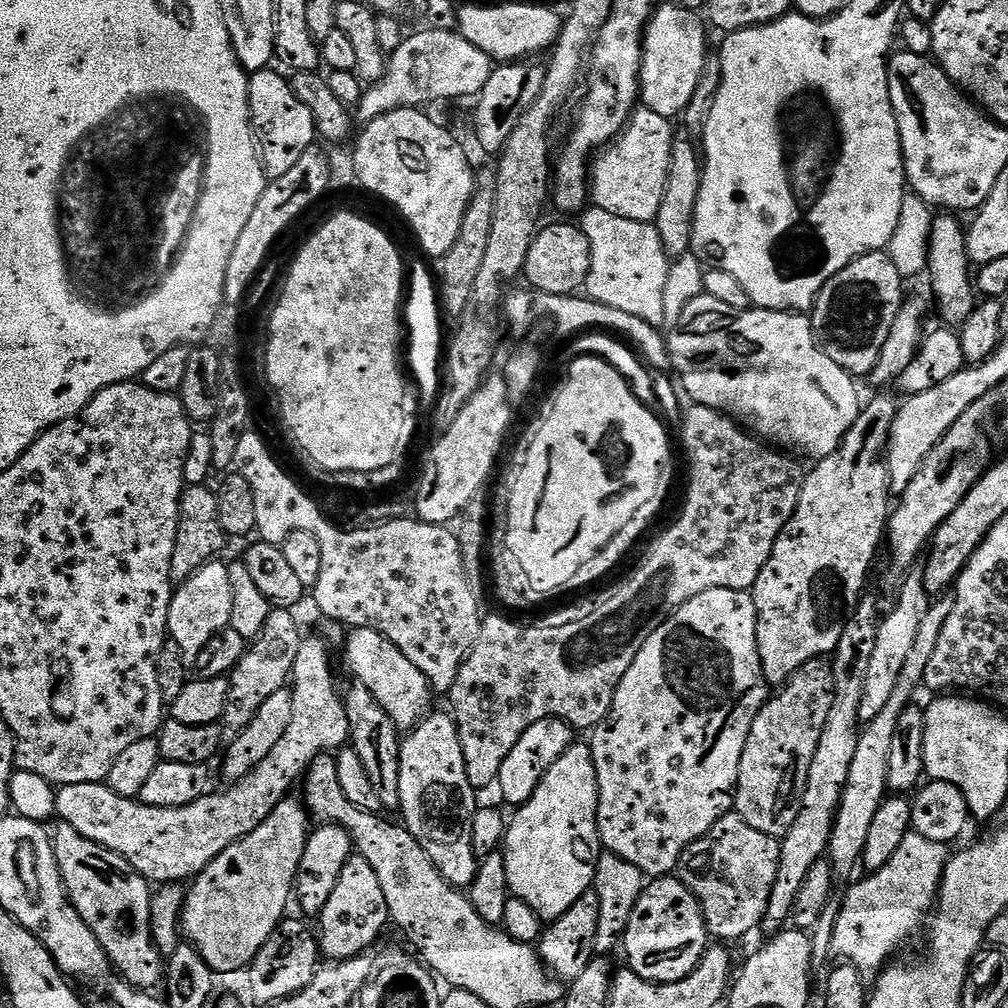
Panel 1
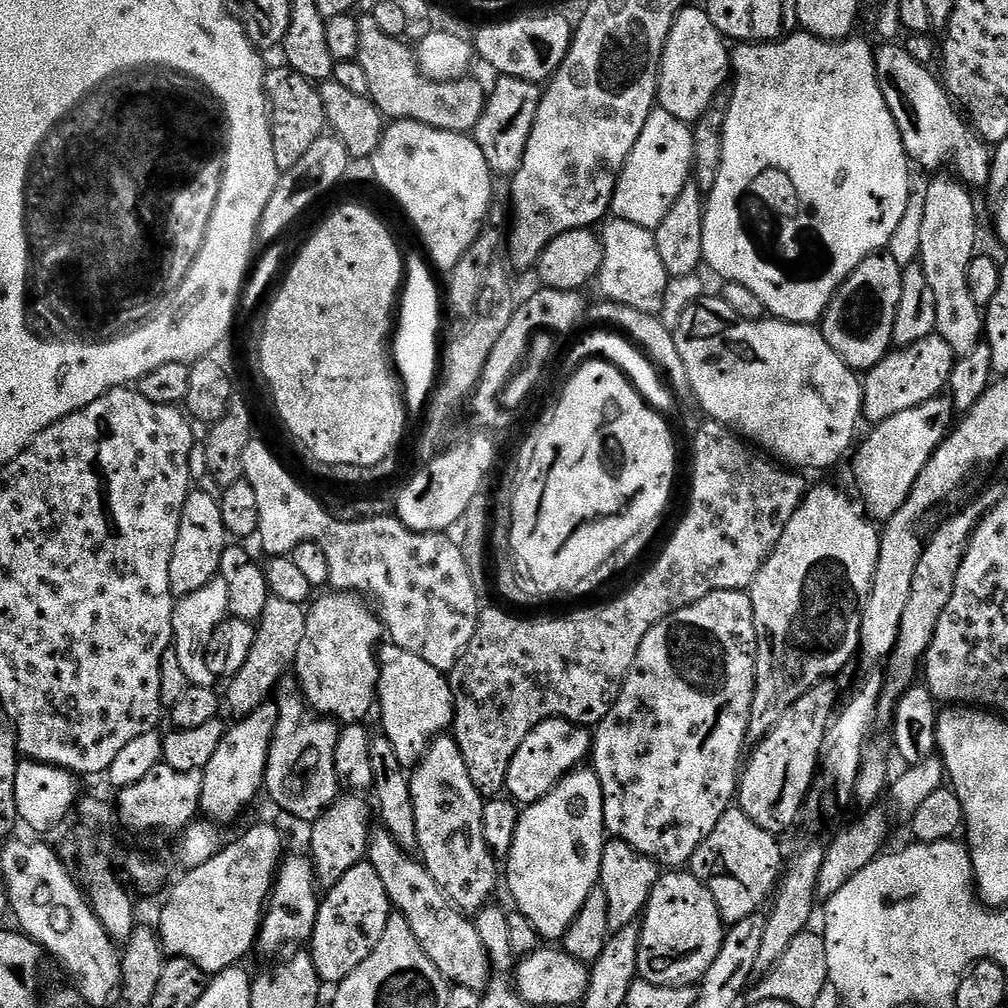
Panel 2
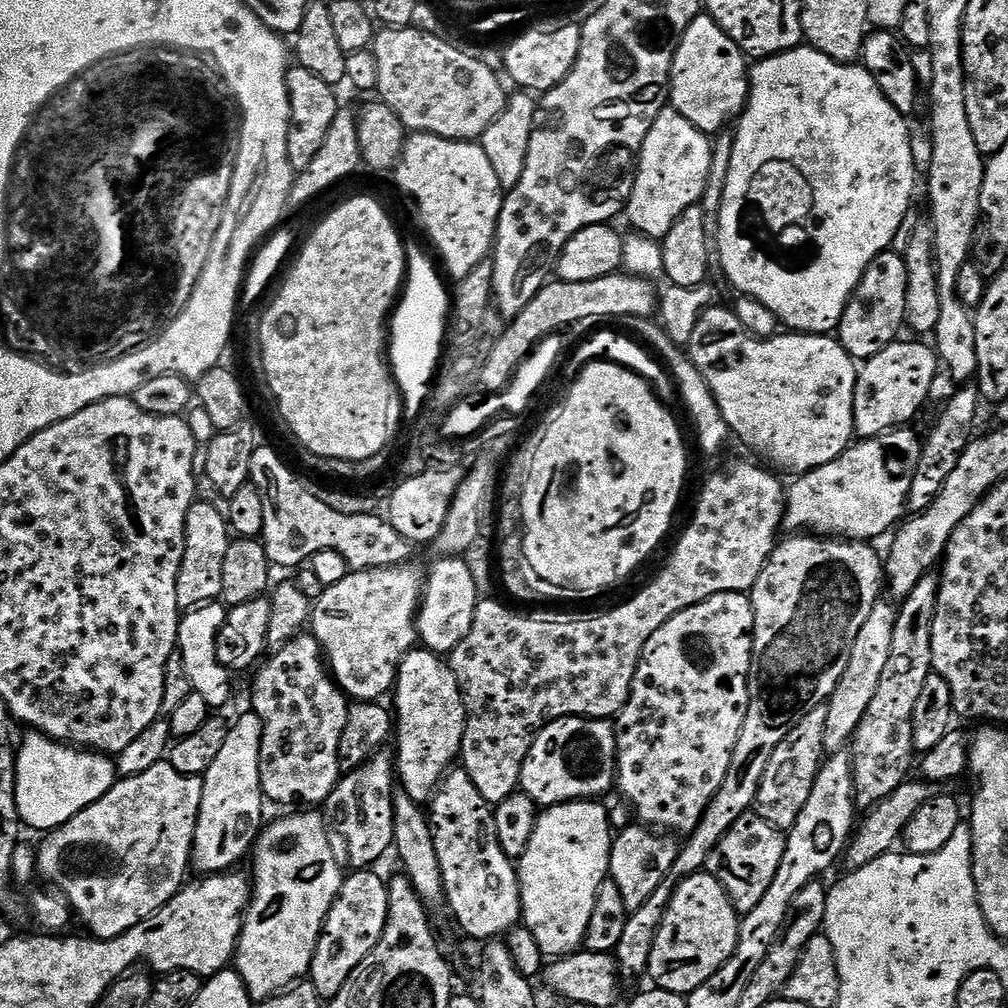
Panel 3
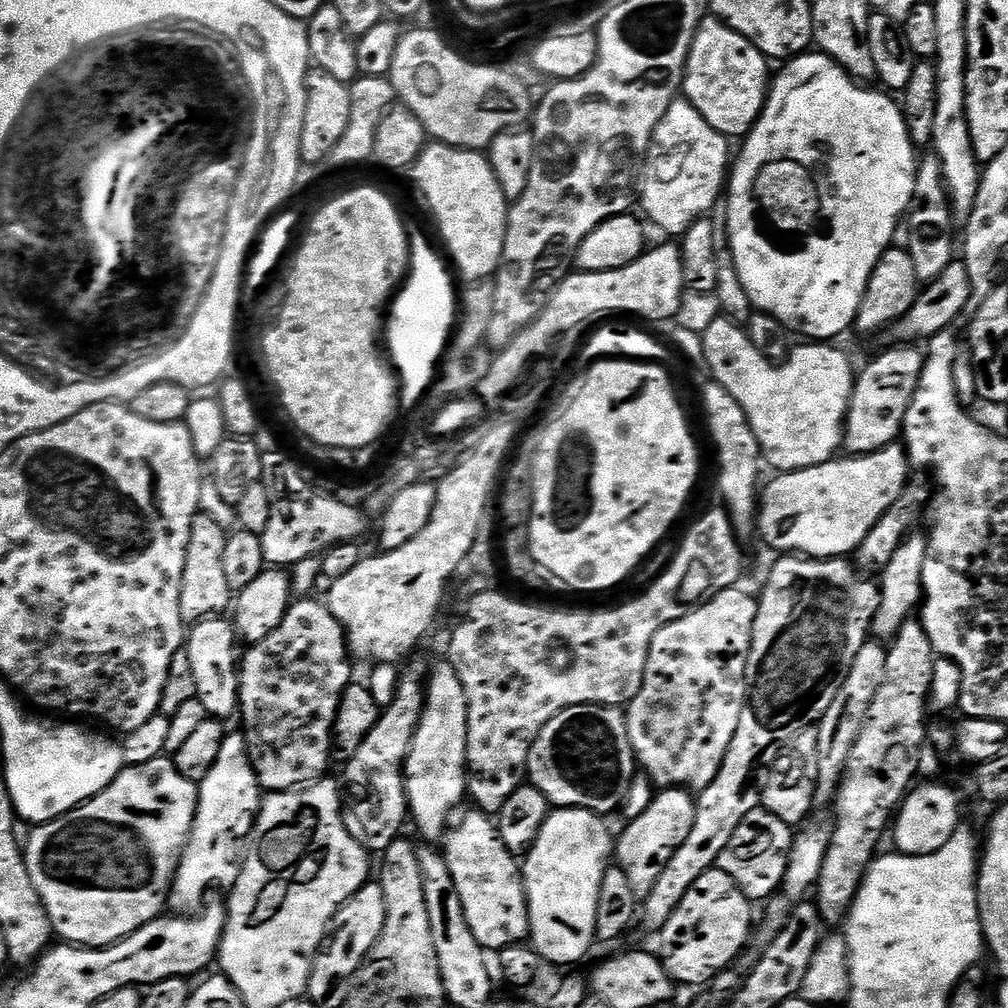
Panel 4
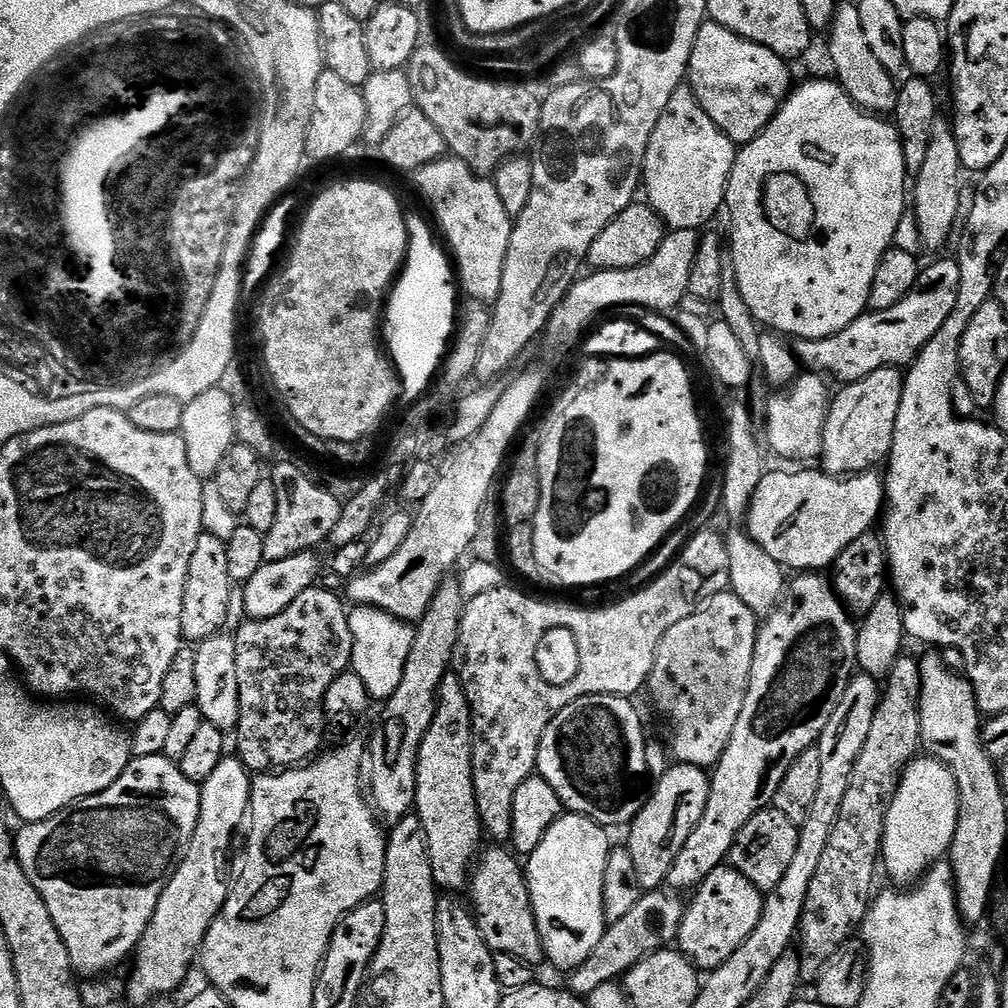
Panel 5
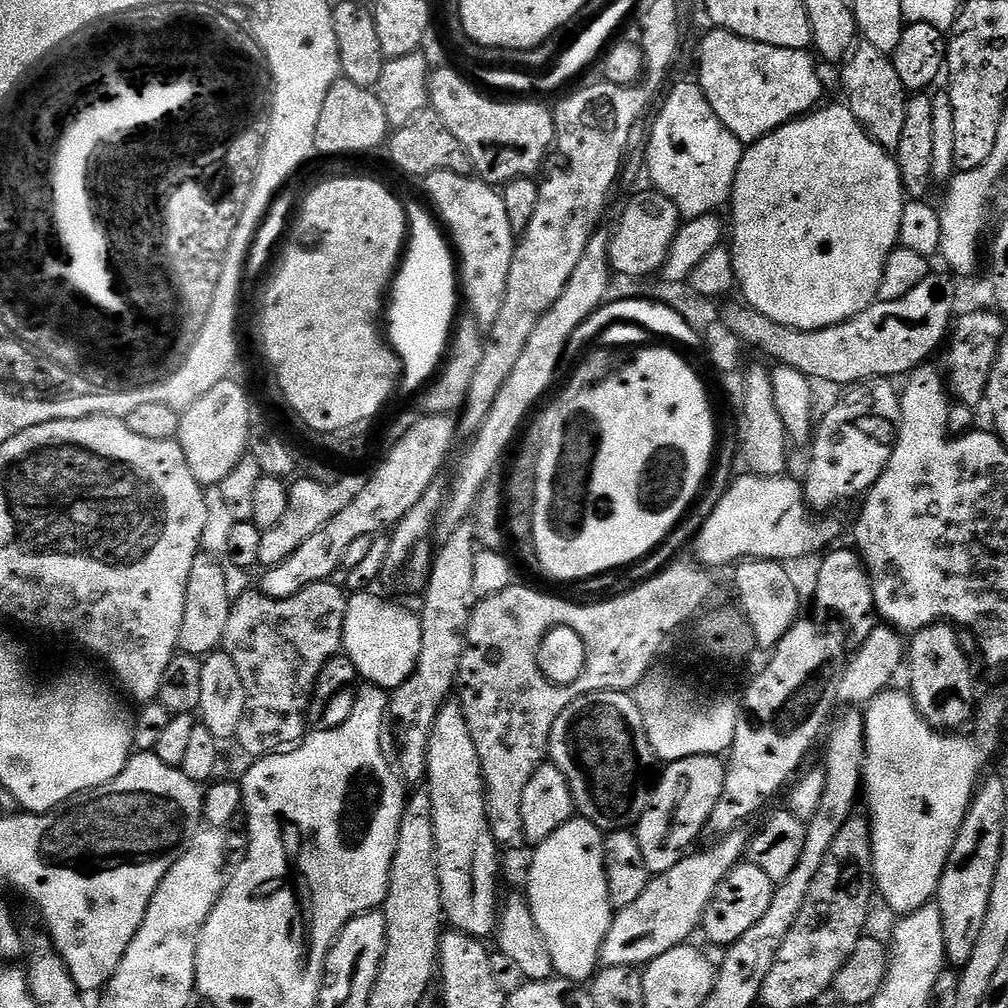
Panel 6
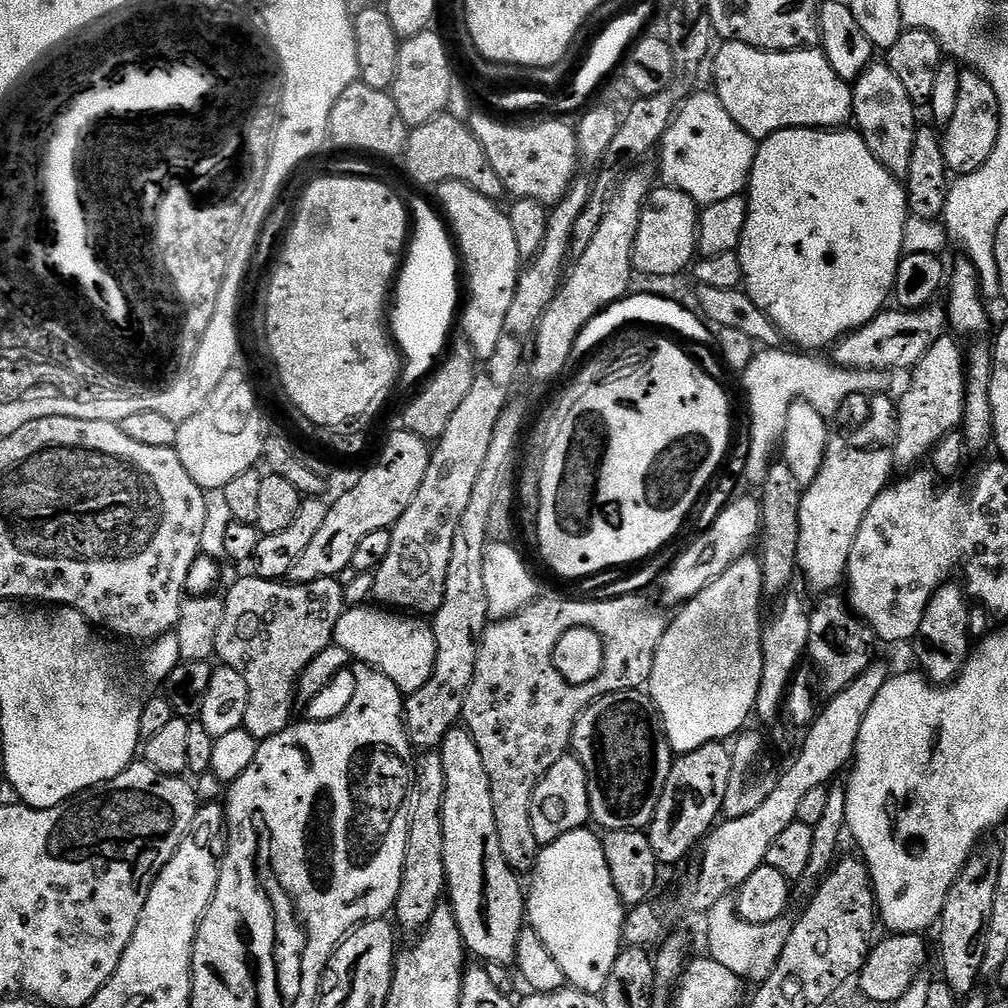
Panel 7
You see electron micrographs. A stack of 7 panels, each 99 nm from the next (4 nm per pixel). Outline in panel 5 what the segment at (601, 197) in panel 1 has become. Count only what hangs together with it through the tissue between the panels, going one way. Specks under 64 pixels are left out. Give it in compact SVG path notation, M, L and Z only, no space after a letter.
M691 87L674 90L654 134L650 134L650 146L644 159L643 191L648 191L647 203L669 229L703 229L716 216L716 211L726 204L728 179L736 161L737 145L732 143L718 126L702 110Z

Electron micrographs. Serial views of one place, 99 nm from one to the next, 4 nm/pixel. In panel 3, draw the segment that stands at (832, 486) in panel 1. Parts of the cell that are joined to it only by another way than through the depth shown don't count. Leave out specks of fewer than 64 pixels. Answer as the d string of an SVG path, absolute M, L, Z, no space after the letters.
M792 534L787 538L789 540L781 539L777 543L776 548L772 551L772 557L766 562L762 574L758 574L758 582L754 582L750 593L752 597L752 609L754 610L754 634L752 635L752 669L748 675L748 709L746 710L746 718L742 722L742 730L738 734L738 742L734 746L730 770L726 774L726 778L722 782L718 794L714 794L714 798L708 803L708 808L702 814L698 826L685 839L688 841L682 844L682 847L677 851L676 861L670 873L671 879L676 882L682 881L686 877L693 876L694 873L701 871L708 863L708 856L715 848L720 847L722 838L730 830L730 826L734 826L734 822L738 818L749 815L750 809L755 805L756 795L760 789L760 779L766 770L768 759L772 757L772 753L776 751L776 747L788 737L790 729L801 719L802 713L809 705L823 705L828 697L834 694L834 690L838 686L842 674L846 674L846 666L850 662L850 650L854 650L854 638L858 638L858 630L862 630L862 625L866 622L866 618L870 616L870 610L882 596L880 584L882 588L886 580L886 568L882 563L881 553L879 556L872 549L873 545L871 543L857 542L847 538L825 538L820 534Z

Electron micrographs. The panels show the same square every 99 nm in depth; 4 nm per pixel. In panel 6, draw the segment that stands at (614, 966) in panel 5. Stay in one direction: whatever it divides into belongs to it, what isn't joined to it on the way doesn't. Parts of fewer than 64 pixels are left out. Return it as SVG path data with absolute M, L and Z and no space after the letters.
M743 827L735 828L701 852L689 851L677 864L670 866L670 870L655 873L642 895L613 915L610 930L602 942L600 964L606 968L639 969L654 958L662 958L666 950L689 943L703 925L704 915L716 897L718 886L722 886L726 874L737 868L747 855L750 836L744 831Z

